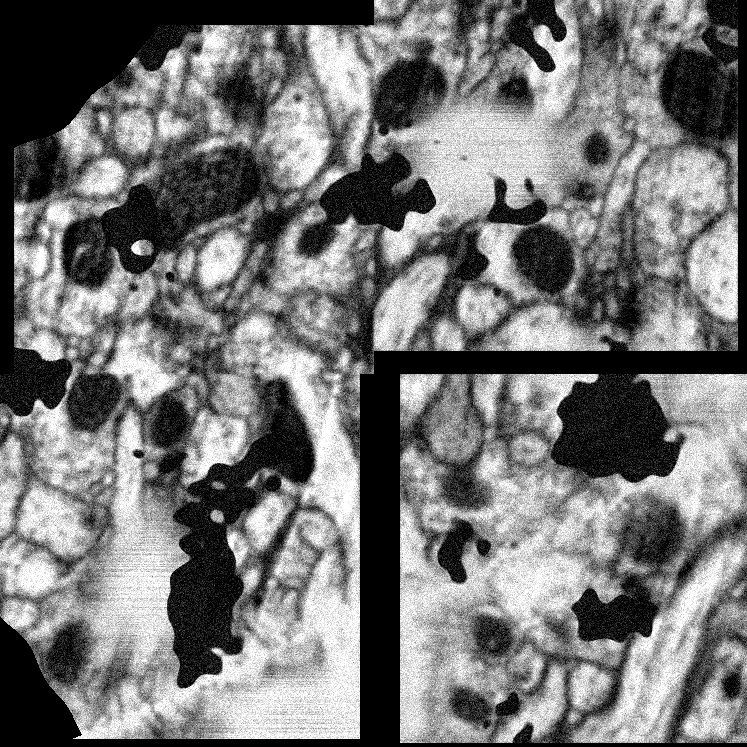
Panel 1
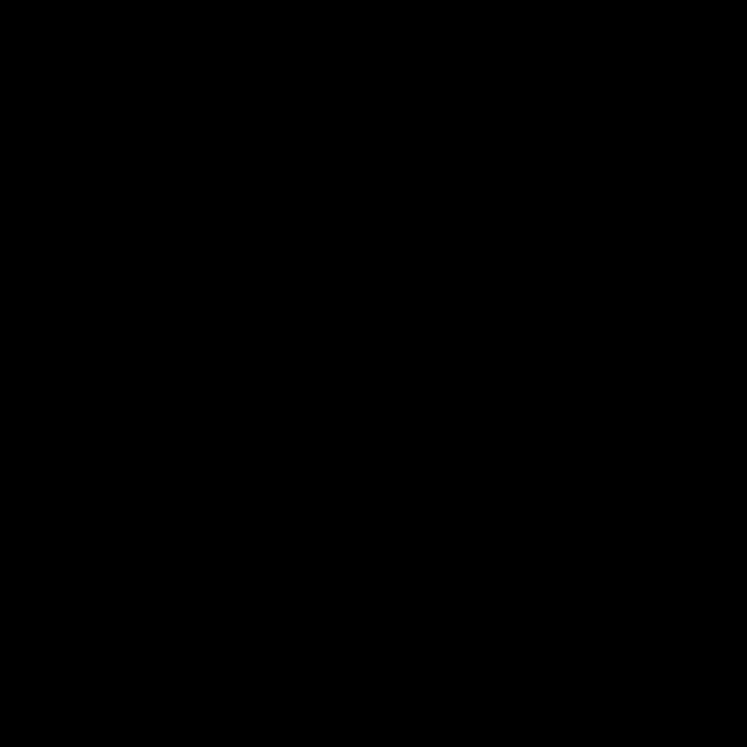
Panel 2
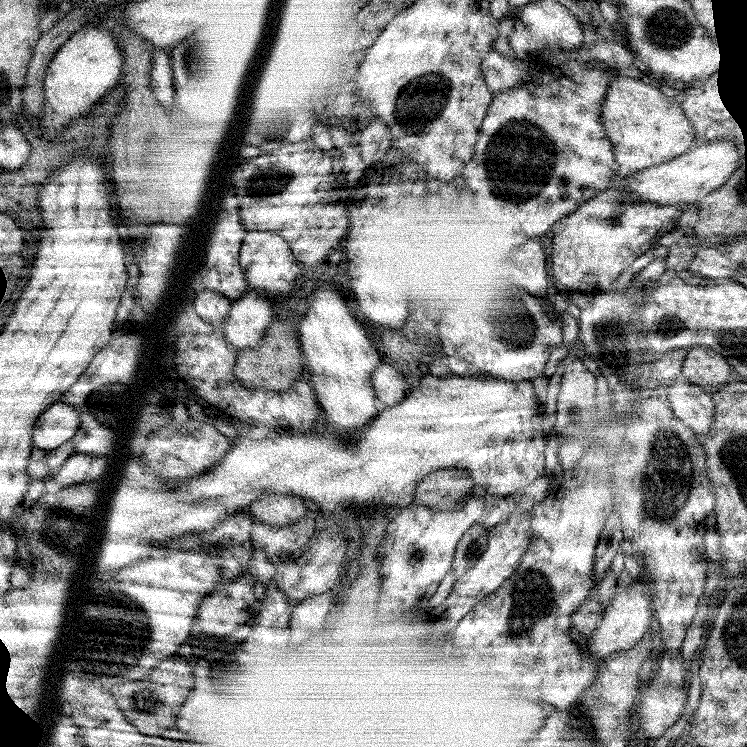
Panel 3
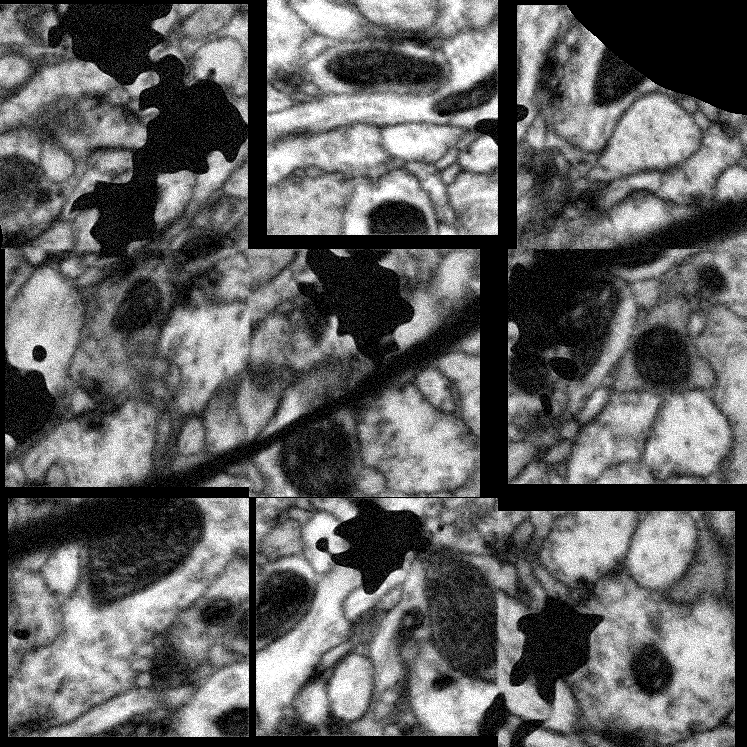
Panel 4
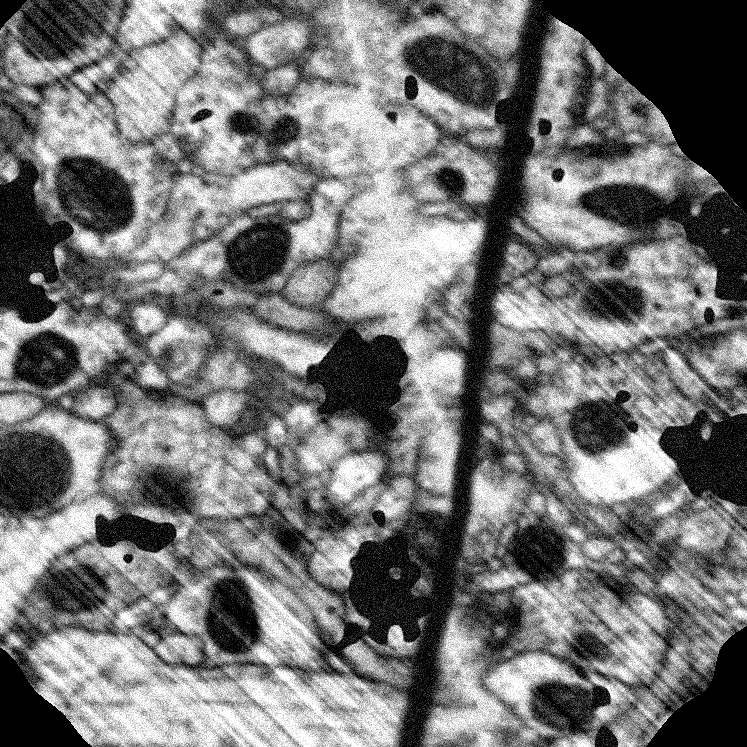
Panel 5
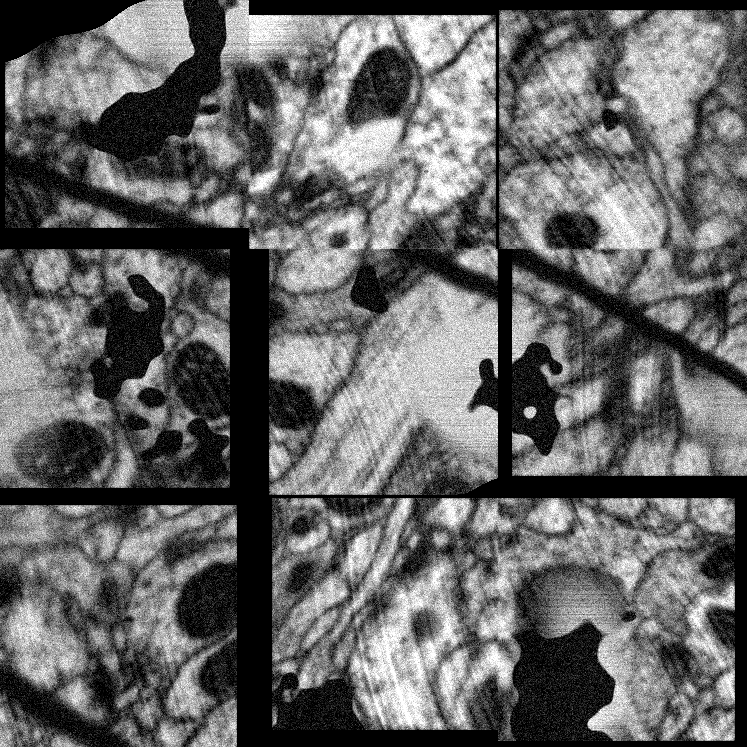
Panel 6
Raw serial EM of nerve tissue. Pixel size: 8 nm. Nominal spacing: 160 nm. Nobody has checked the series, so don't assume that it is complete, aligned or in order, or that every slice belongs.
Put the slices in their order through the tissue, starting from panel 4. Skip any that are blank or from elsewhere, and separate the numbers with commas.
4, 1, 3, 5, 6

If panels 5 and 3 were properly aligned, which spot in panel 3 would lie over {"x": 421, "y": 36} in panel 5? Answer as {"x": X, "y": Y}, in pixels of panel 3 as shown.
{"x": 679, "y": 506}

